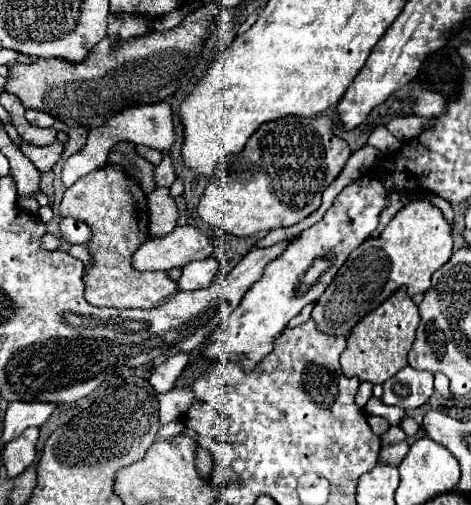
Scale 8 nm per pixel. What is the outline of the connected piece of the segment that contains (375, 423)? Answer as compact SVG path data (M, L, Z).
M368 416L368 424L370 424L370 428L372 428L378 436L386 434L386 432L388 432L388 428L390 428L388 420L386 420L386 418L382 418L382 416Z

